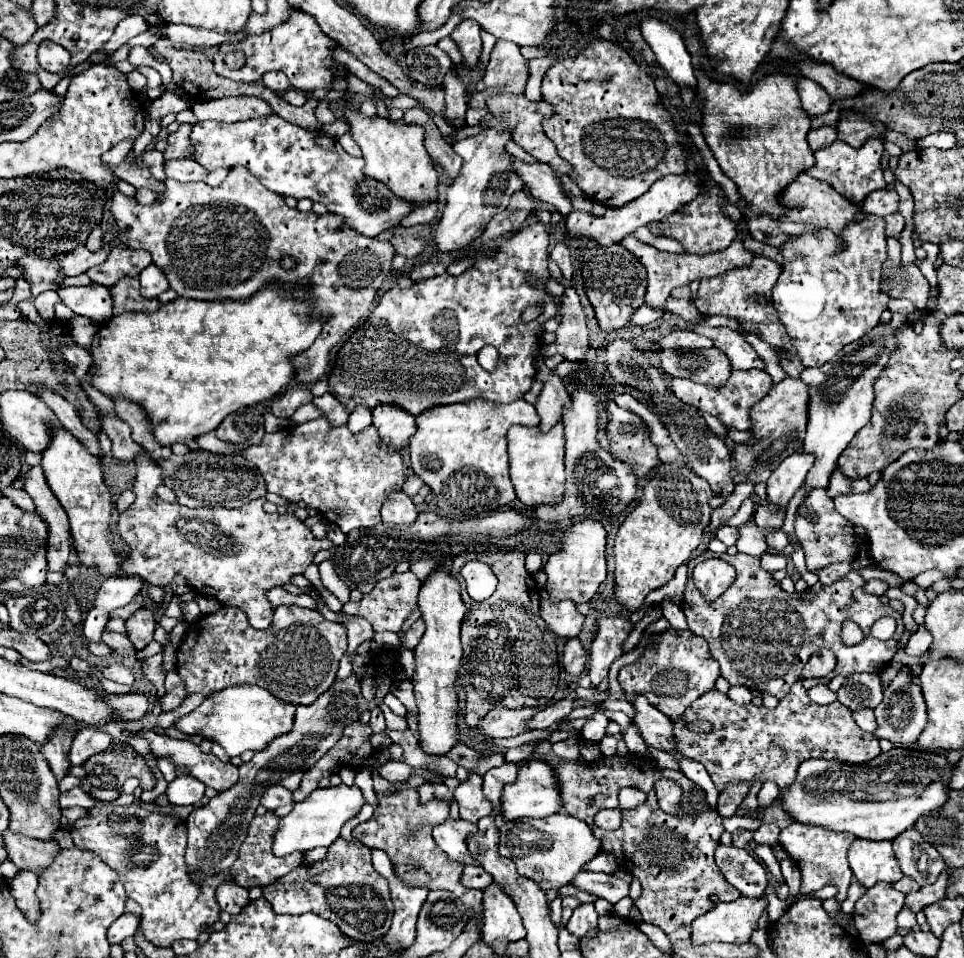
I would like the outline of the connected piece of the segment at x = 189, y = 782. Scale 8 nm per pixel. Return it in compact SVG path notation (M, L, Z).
M177 776L167 786L167 798L171 804L193 806L193 804L201 802L203 796L205 796L205 786L191 776Z

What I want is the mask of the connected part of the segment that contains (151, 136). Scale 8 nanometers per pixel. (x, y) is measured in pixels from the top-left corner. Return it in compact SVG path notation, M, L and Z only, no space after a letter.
M167 90L157 100L153 100L147 110L147 128L143 130L143 136L139 136L139 140L135 140L135 144L133 144L135 156L139 158L147 150L147 146L157 138L157 134L161 130L159 122L163 116L173 114L173 112L181 112L187 108L189 108L189 102L185 102L183 98L179 98Z

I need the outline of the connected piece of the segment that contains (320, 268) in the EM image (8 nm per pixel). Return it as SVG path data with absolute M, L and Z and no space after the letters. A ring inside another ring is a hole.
M235 166L229 170L225 182L217 188L207 186L205 182L175 182L167 180L167 190L163 192L163 200L155 200L149 206L139 206L135 198L129 198L121 192L115 192L111 198L111 214L117 224L117 238L133 250L147 250L153 258L153 264L163 270L169 280L171 290L175 290L183 298L197 300L245 300L253 296L259 288L267 284L267 280L281 280L287 288L297 280L311 280L313 284L313 312L327 314L329 318L323 324L321 334L313 342L313 346L293 358L295 362L295 380L303 384L313 384L327 374L329 368L329 350L341 342L341 338L361 326L371 310L375 308L375 298L381 286L387 286L393 278L391 258L395 254L393 246L385 242L375 242L353 228L347 226L343 216L325 214L319 216L315 212L299 212L289 208L281 194L267 190L245 166ZM289 256L295 260L295 268L285 270L281 260Z

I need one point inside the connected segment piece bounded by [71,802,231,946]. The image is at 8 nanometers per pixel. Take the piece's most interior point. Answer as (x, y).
(147, 850)

